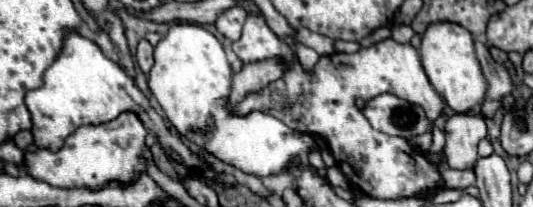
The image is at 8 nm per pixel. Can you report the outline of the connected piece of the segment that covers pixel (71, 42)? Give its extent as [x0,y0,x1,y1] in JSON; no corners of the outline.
[24,31,206,169]

